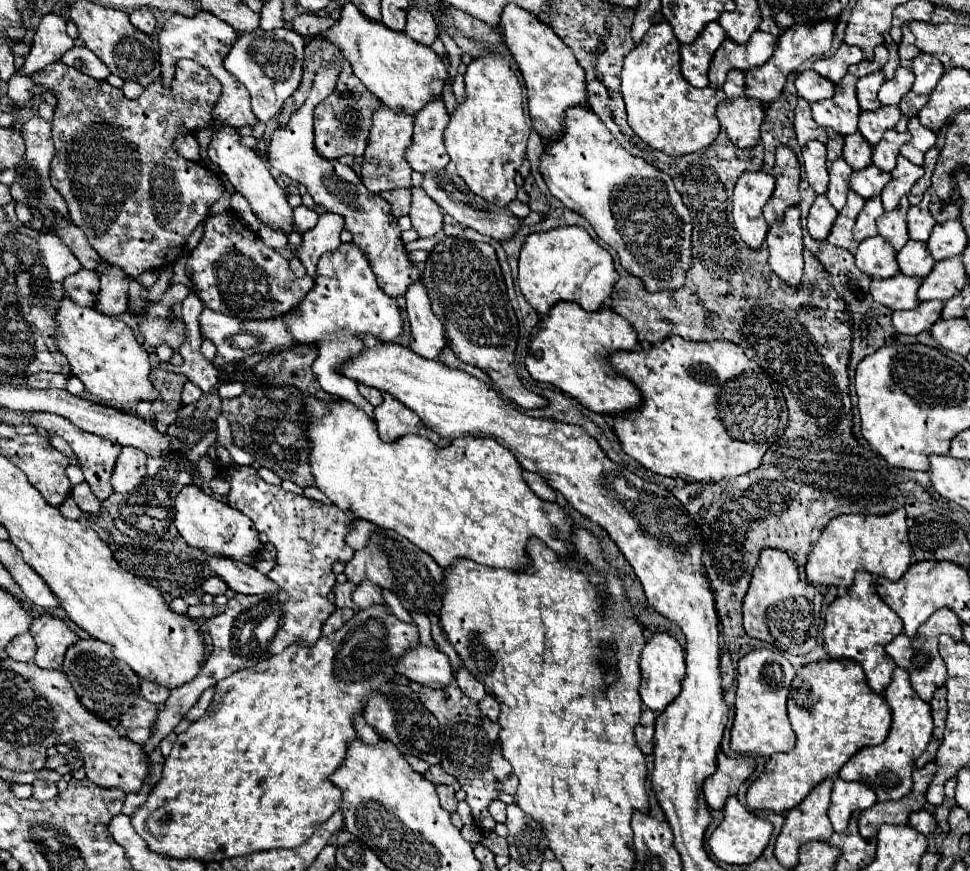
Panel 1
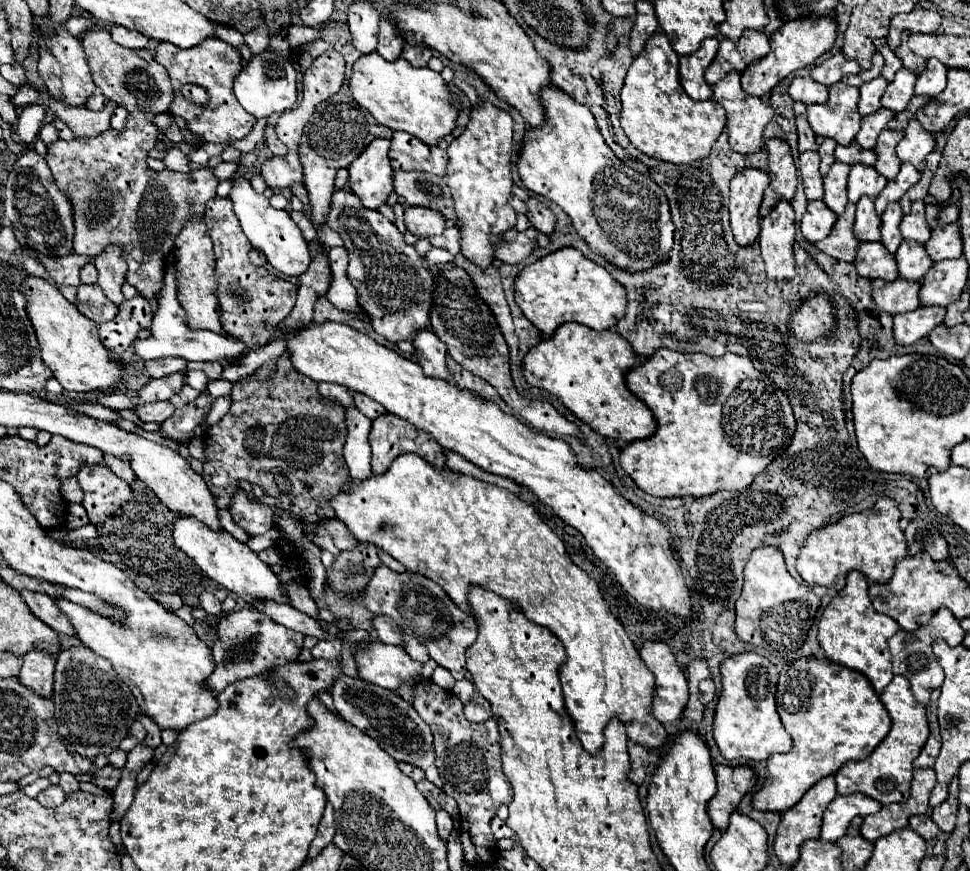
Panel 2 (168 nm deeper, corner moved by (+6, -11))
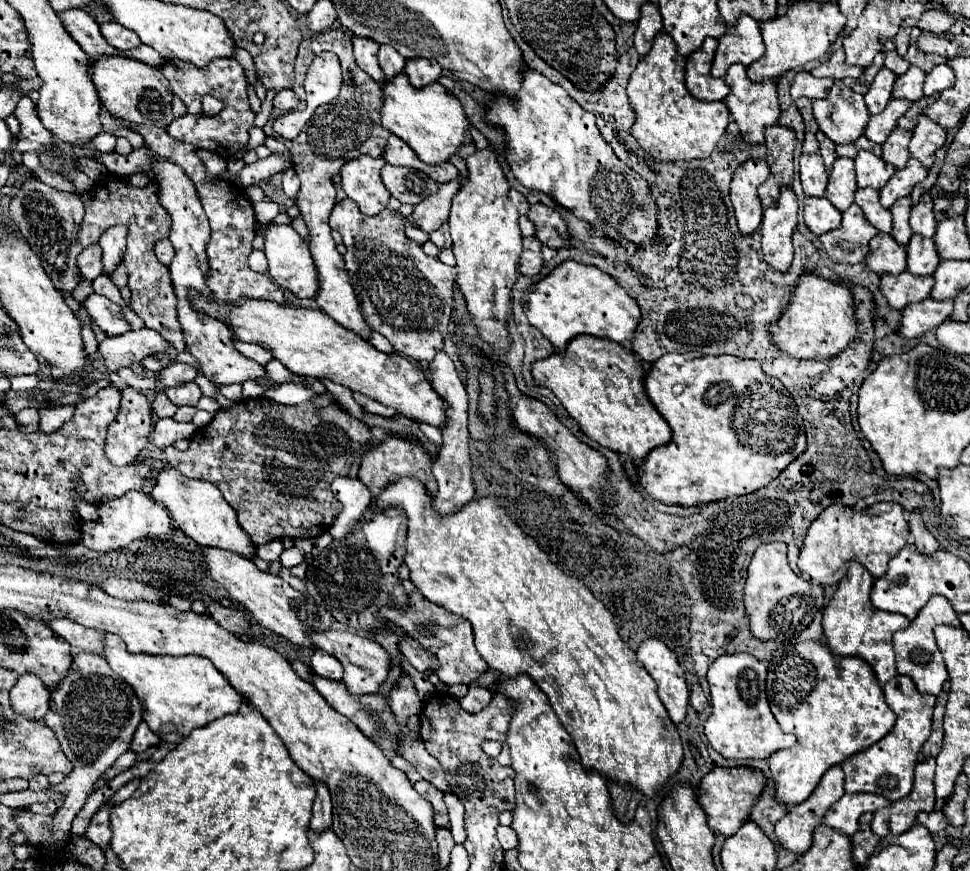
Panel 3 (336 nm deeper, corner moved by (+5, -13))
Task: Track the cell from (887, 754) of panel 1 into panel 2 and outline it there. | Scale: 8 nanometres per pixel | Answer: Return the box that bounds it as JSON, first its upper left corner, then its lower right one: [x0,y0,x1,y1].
[835,676,929,806]

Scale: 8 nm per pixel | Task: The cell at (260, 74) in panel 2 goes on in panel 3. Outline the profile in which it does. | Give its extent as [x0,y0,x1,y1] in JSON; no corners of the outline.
[274,90,300,112]

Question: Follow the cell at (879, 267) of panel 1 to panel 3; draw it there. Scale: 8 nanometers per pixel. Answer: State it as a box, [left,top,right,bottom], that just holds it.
[866,234,906,274]

